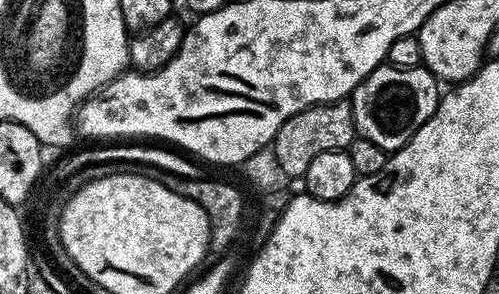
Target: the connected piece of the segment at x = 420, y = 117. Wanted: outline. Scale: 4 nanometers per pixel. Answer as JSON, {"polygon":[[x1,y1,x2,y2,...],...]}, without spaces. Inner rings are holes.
{"polygon":[[381,64,377,70,370,72,370,76,366,76,366,80,359,82,350,95,357,135,374,140,374,144,383,150,401,150,410,136,414,136,414,132,418,132,418,128,434,116,442,97,439,88,437,78,423,64,414,68]]}

